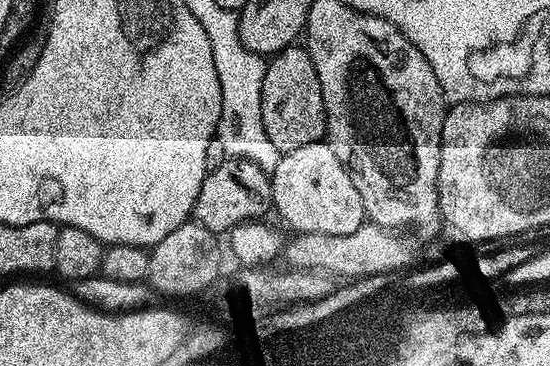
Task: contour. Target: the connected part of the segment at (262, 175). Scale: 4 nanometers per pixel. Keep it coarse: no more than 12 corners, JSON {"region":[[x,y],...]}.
{"region":[[227,157],[193,217],[222,236],[271,213],[270,174]]}

